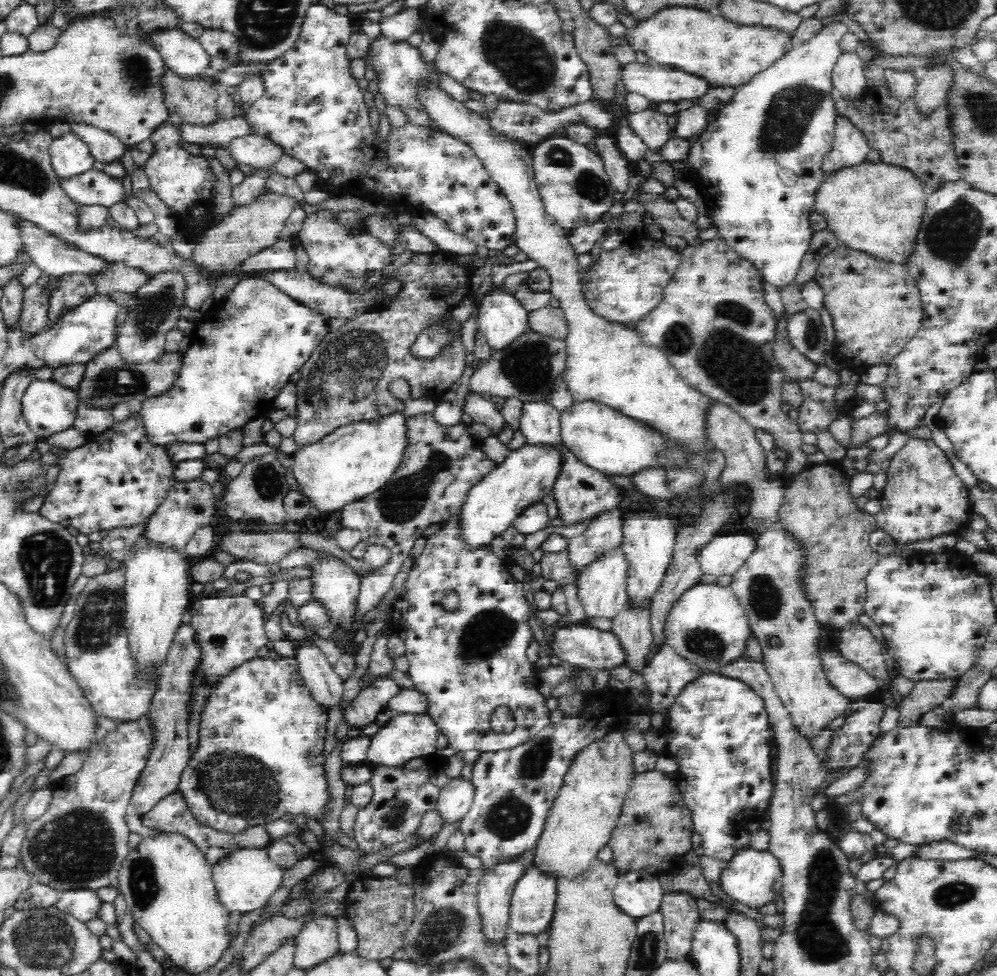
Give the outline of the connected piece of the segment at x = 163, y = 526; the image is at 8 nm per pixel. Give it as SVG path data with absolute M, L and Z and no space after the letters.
M203 479L188 482L177 481L176 486L171 488L168 496L160 503L156 512L149 517L146 531L150 537L154 537L160 543L174 545L184 552L185 540L201 526L214 523L216 512L215 499L209 483Z

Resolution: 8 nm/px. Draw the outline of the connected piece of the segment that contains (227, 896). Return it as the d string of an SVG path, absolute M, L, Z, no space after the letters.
M266 849L238 850L212 868L218 902L229 913L241 912L243 915L258 910L280 888L284 872L270 859Z

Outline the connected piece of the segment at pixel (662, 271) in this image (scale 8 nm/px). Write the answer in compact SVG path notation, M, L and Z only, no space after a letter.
M626 240L620 248L602 252L596 264L590 268L582 286L585 303L590 310L606 322L626 324L644 316L652 310L663 297L664 285L676 272L680 262L680 253L674 248L662 246L654 252L654 256L638 254L636 246Z

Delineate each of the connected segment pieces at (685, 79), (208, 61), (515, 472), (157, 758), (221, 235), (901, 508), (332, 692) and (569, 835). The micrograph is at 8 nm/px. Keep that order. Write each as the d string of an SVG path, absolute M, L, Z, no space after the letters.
M628 64L621 68L621 78L626 89L646 95L650 103L682 100L702 101L710 86L708 79L669 66L655 64Z
M180 28L166 30L154 36L154 43L160 49L166 67L182 80L199 80L212 68L212 57L197 38Z
M524 444L520 448L511 450L502 462L488 471L478 482L467 491L464 500L456 512L457 542L461 542L465 552L480 552L491 546L498 535L504 534L525 508L531 504L542 502L544 496L552 494L551 488L559 471L559 458L555 450Z
M182 623L172 635L172 642L170 642L170 648L168 648L162 666L162 676L158 680L158 693L155 694L148 712L157 726L158 742L148 758L148 764L146 764L130 799L130 804L134 804L132 806L134 812L140 817L148 814L162 798L166 798L168 794L172 794L178 789L182 772L190 760L186 712L183 712L183 704L187 695L185 694L187 682L193 675L193 668L198 660L198 647L194 643L193 632L194 630L189 625Z
M271 190L256 195L251 201L236 204L231 213L222 217L208 230L208 234L196 247L193 258L206 269L231 269L245 258L276 245L280 241L280 233L284 230L288 216L296 213L297 208L298 202L294 196Z
M907 437L907 441L900 446L896 454L889 458L890 464L886 469L886 484L880 492L882 508L874 516L877 528L892 537L897 543L918 542L918 540L932 540L944 534L959 534L970 526L970 518L974 516L974 509L970 503L969 488L956 475L954 464L946 456L946 452L932 439Z
M308 641L297 645L296 656L299 659L300 674L312 695L330 708L340 704L344 680L328 663L322 651Z
M623 728L611 731L604 738L596 739L579 750L569 762L563 776L563 783L553 800L552 808L546 818L544 832L535 848L534 866L541 870L552 871L558 876L576 876L576 873L592 866L592 860L599 851L607 845L613 826L621 813L624 799L636 772L634 772L634 752L626 742L626 732Z

